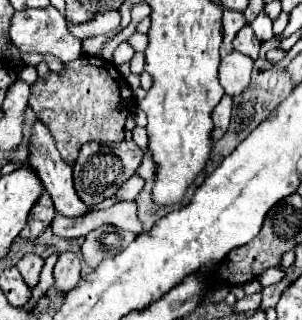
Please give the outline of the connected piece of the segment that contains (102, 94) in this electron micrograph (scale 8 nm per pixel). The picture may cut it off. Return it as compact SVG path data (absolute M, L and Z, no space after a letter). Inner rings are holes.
M82 54L76 62L68 64L68 74L50 72L32 84L30 106L40 122L52 132L56 148L66 164L74 164L82 144L96 140L116 144L124 140L126 114L134 112L136 100L116 66L98 56Z

